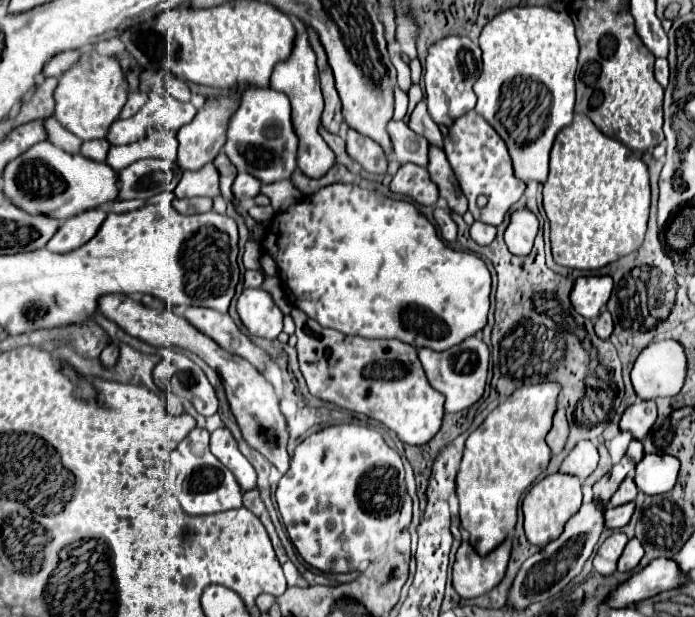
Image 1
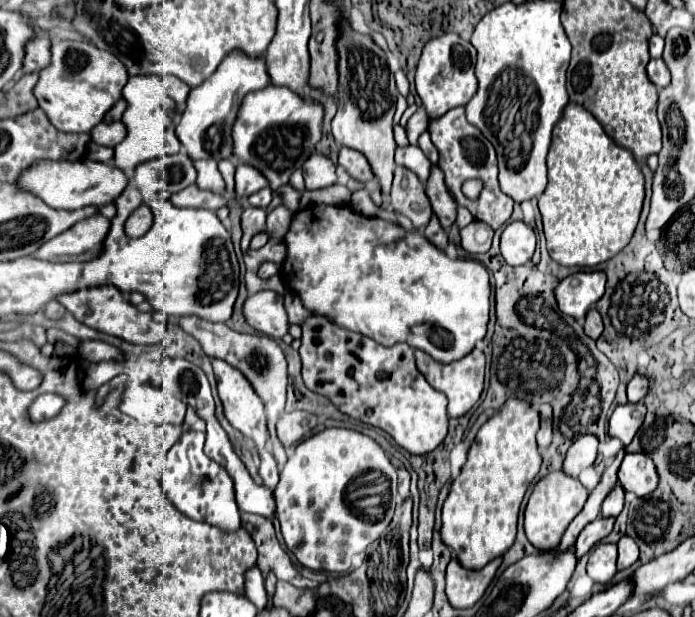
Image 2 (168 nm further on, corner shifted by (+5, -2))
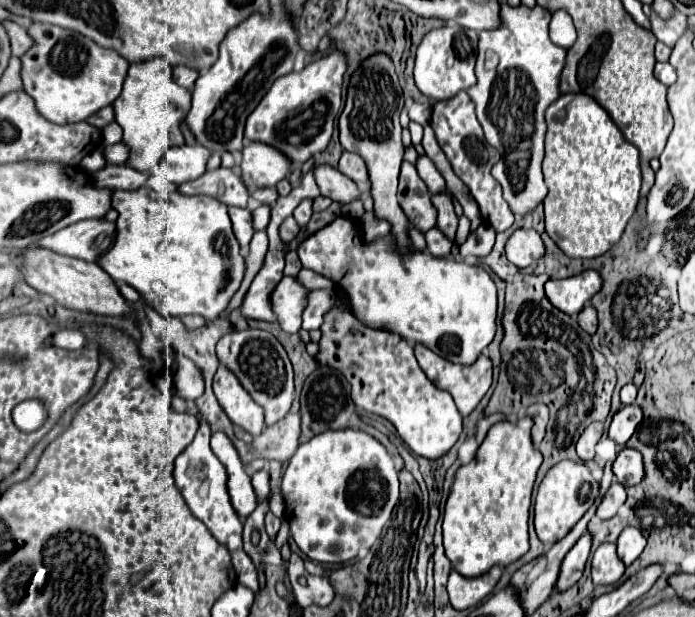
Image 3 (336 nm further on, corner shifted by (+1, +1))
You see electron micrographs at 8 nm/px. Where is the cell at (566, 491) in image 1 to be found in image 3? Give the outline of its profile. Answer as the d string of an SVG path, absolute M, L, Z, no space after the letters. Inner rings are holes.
M559 461L555 467L551 467L539 485L533 507L535 509L533 525L539 541L545 545L553 545L561 541L573 529L573 525L587 513L587 509L593 505L597 495L599 495L599 483L591 477L585 463Z

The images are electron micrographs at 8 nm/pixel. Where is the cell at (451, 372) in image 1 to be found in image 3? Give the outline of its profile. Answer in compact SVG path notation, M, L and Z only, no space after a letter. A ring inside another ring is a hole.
M415 345L415 357L421 365L421 369L425 371L425 375L439 387L439 389L445 389L451 393L459 413L465 417L469 415L477 405L479 401L483 399L483 395L489 391L491 387L491 359L485 357L485 355L479 355L479 359L473 363L473 365L455 365L435 353L431 353L431 349L423 347L423 345Z

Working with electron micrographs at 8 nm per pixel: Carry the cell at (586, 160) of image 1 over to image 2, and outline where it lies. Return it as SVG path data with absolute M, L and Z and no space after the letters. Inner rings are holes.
M569 102L563 110L561 120L553 128L551 148L547 156L549 184L539 198L539 210L543 216L543 230L547 238L549 256L563 266L595 266L613 258L631 240L641 206L643 206L643 174L637 166L633 154L617 146L597 122L597 118L587 112L581 104Z

